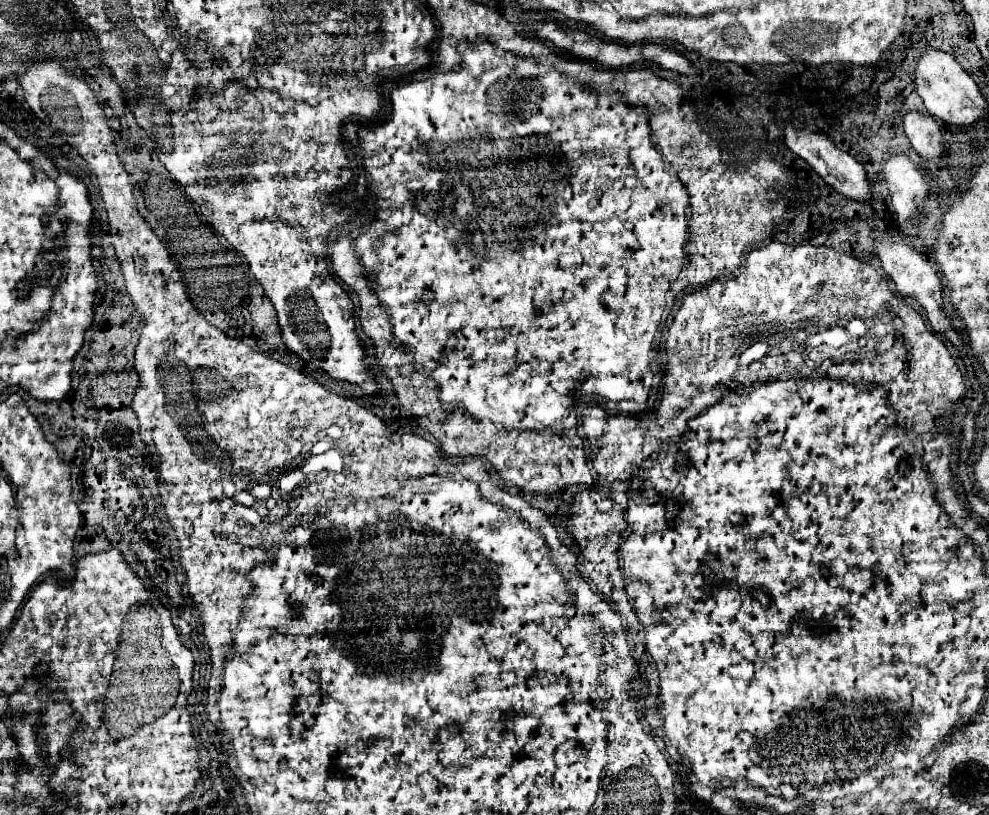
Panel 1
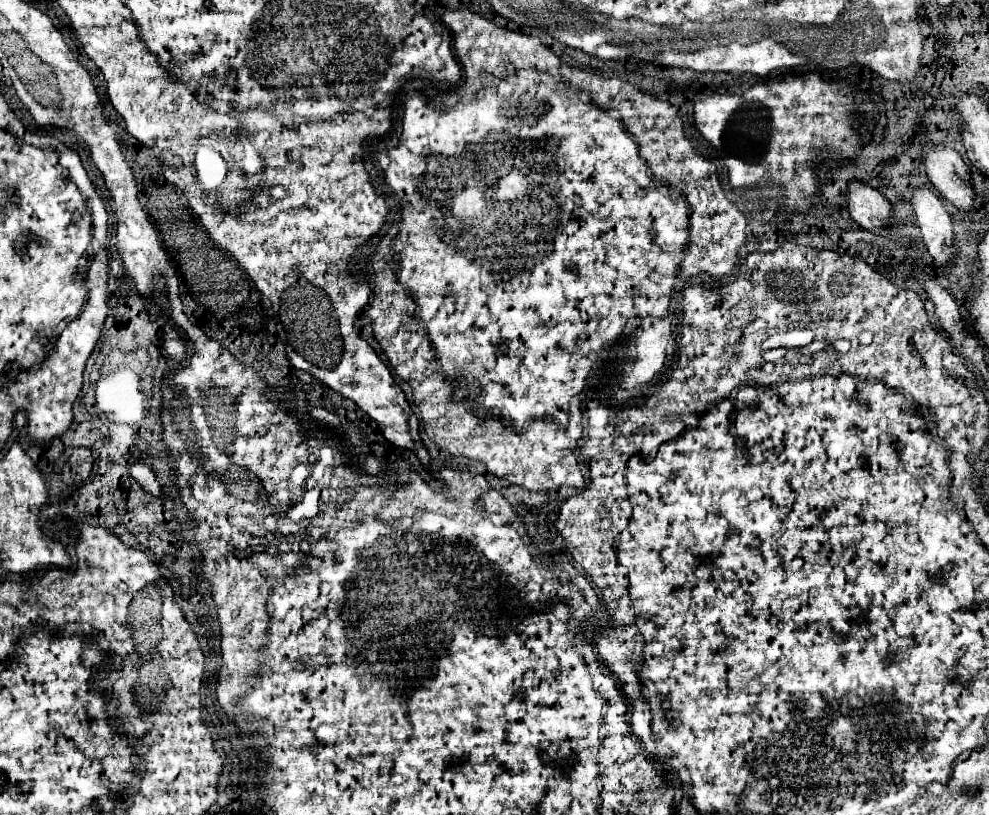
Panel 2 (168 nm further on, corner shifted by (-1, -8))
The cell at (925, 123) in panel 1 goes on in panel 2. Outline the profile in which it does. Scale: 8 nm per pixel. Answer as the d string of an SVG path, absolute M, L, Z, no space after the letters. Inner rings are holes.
M931 145L929 151L923 153L923 163L929 181L947 201L965 211L973 207L969 169L955 149L947 145Z

